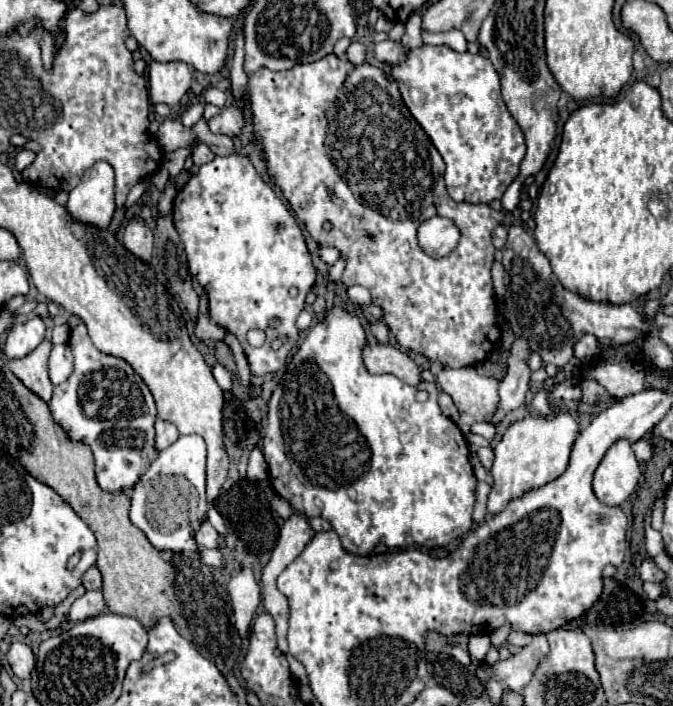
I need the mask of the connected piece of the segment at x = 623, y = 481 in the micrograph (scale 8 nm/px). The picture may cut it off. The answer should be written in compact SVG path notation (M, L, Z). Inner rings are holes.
M629 439L615 441L595 471L593 491L607 505L621 505L639 483L641 467L631 445Z

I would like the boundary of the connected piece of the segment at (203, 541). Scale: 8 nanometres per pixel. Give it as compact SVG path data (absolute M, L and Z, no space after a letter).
M203 523L195 535L195 541L197 541L199 551L201 549L217 549L219 547L219 533L213 529L211 523Z

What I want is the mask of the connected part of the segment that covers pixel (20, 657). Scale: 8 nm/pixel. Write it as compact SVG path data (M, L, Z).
M15 641L7 653L7 661L19 679L27 679L35 669L35 655L27 643Z

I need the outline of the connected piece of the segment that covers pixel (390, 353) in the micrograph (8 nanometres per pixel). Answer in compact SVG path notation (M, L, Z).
M373 343L363 347L363 363L369 373L391 373L407 385L417 385L421 381L419 377L419 365L401 349L395 349L391 345Z

